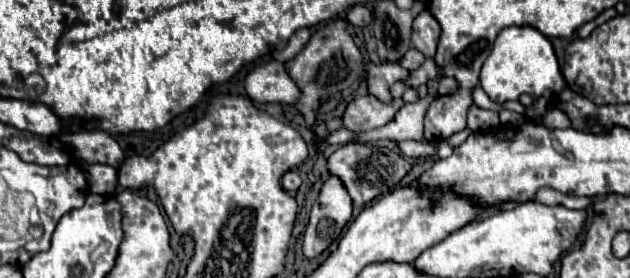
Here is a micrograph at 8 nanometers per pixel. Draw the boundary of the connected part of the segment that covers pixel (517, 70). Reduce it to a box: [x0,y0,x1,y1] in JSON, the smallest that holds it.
[479,26,567,102]

